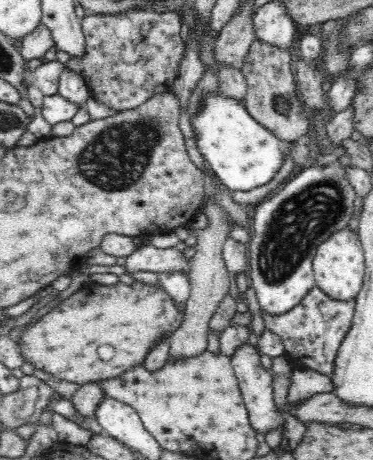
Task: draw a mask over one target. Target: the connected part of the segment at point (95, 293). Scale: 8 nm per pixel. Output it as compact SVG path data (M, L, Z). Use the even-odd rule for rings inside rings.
M119 281L114 285L88 283L69 296L40 319L31 321L20 336L20 353L25 361L31 362L36 369L43 370L57 378L76 382L95 383L118 377L131 369L144 364L147 353L167 339L181 326L185 308L165 292L161 286L135 281L125 285Z

